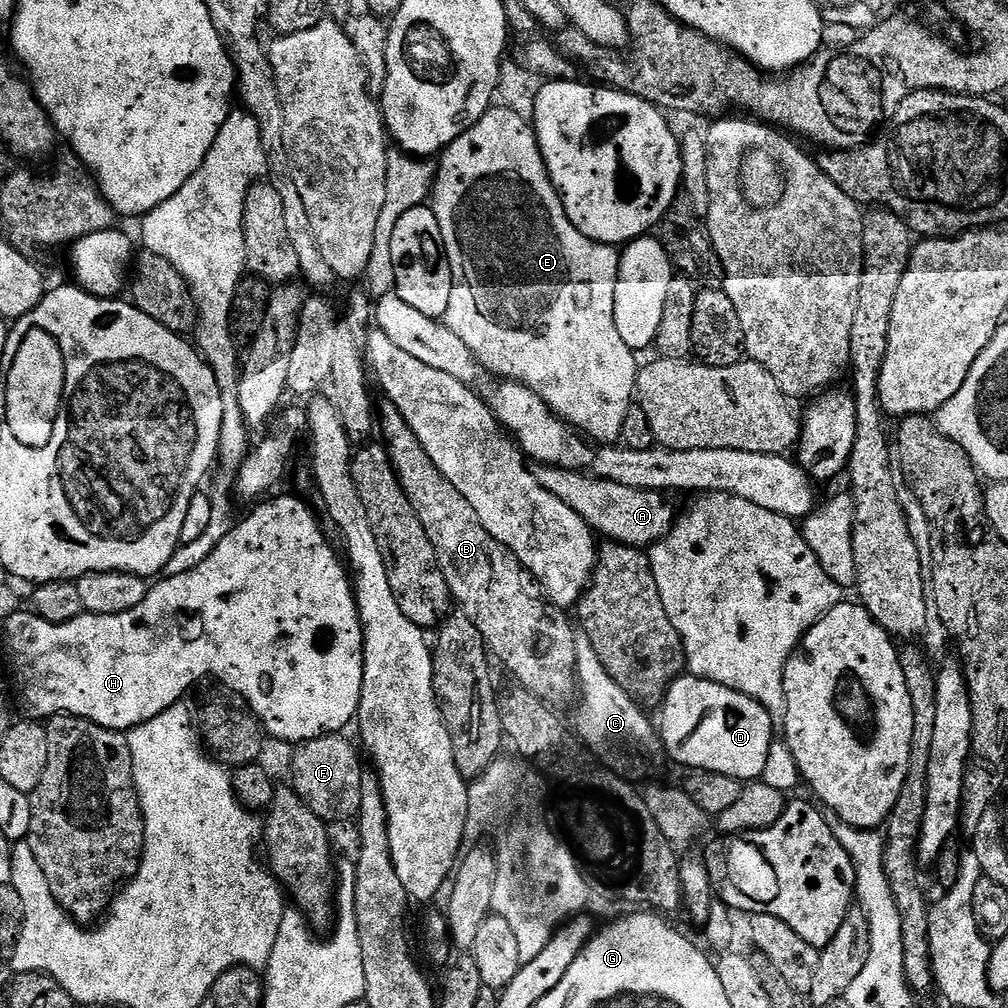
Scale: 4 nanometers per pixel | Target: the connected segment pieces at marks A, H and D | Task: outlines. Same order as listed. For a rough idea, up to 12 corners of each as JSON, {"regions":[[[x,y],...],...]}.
{"regions":[[[540,466],[538,482],[605,541],[647,550],[678,512],[587,471]],[[292,496],[120,614],[17,610],[36,718],[213,676],[291,746],[357,719],[353,581]],[[681,674],[658,736],[684,770],[761,779],[772,715]]]}

